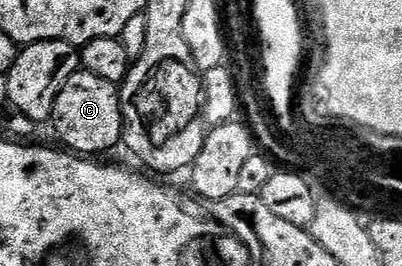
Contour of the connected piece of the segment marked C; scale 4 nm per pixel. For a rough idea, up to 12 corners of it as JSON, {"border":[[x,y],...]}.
{"border":[[82,69],[50,122],[64,148],[99,157],[120,146],[120,88]]}

